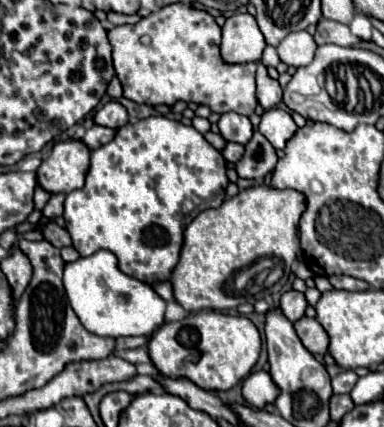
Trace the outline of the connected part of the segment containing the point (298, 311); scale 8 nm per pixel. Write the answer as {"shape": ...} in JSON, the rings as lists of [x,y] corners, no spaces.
{"shape":[[[288,290],[288,292],[282,294],[282,298],[280,298],[280,308],[282,308],[282,312],[284,312],[292,322],[296,322],[296,320],[300,320],[300,318],[304,316],[306,306],[308,306],[308,302],[306,302],[304,294],[302,294],[302,292],[296,292],[296,290]]]}

